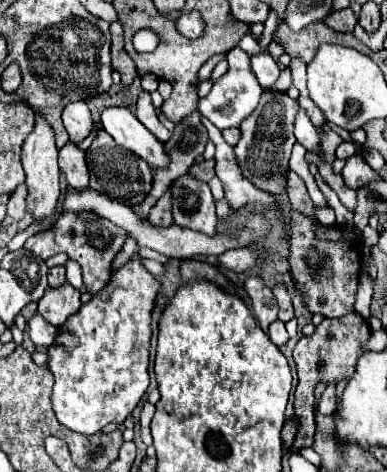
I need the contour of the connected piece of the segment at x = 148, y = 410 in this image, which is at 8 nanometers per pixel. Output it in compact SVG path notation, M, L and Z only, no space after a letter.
M144 403L142 413L140 413L140 425L142 425L142 441L146 445L152 445L152 435L150 435L150 421L154 417L156 407L152 403Z

